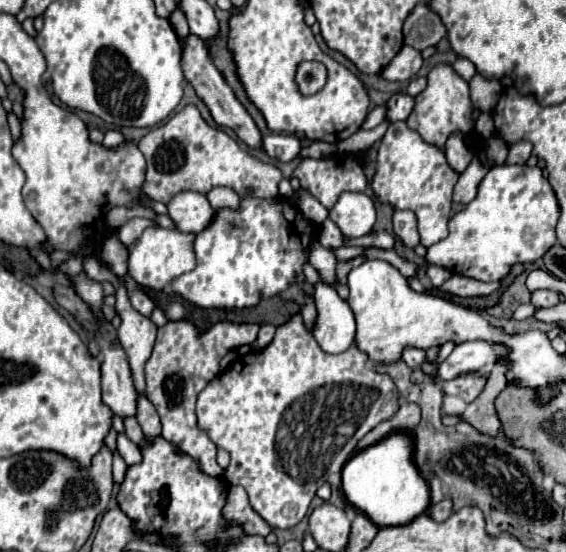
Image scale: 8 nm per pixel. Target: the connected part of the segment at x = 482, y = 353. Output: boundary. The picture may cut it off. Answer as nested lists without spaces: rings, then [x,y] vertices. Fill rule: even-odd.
[[[467,341],[453,349],[453,353],[439,365],[437,373],[441,381],[451,381],[471,371],[479,371],[485,365],[493,365],[503,355],[507,355],[507,349],[503,349],[503,345],[491,345],[485,341]]]

